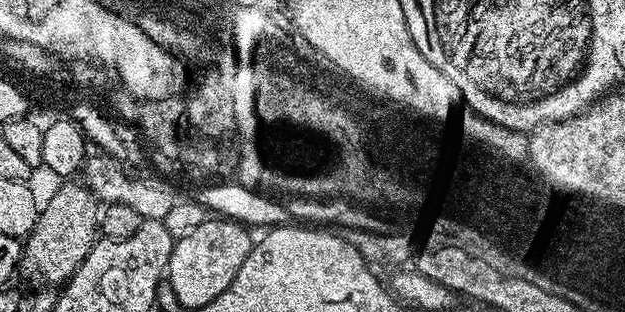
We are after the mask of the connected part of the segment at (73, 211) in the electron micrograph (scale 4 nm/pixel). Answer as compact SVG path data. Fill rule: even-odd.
M67 180L61 184L57 192L48 200L46 206L38 213L32 232L26 237L22 247L20 277L33 283L37 288L51 288L55 284L62 285L72 278L83 260L90 254L91 248L100 233L101 204L95 193L77 180Z

